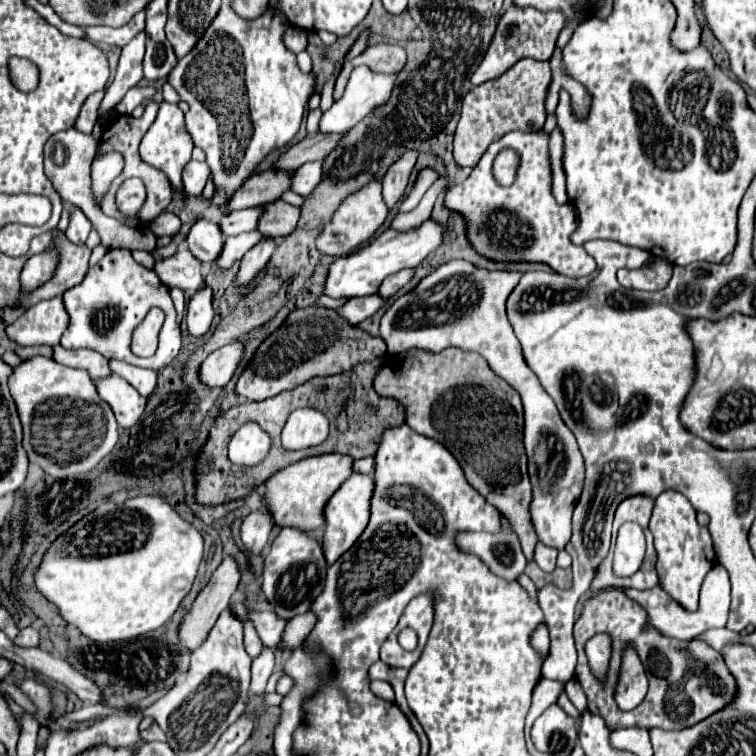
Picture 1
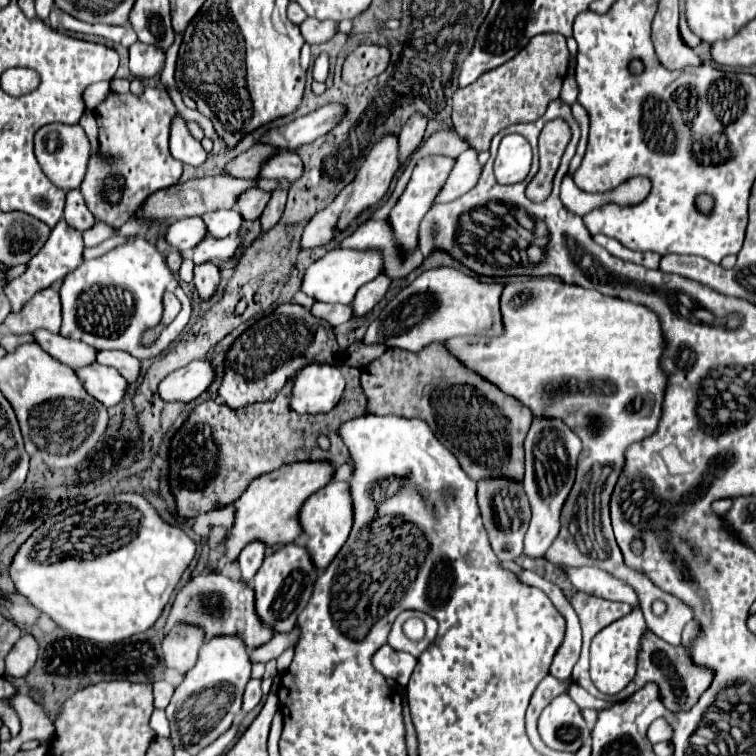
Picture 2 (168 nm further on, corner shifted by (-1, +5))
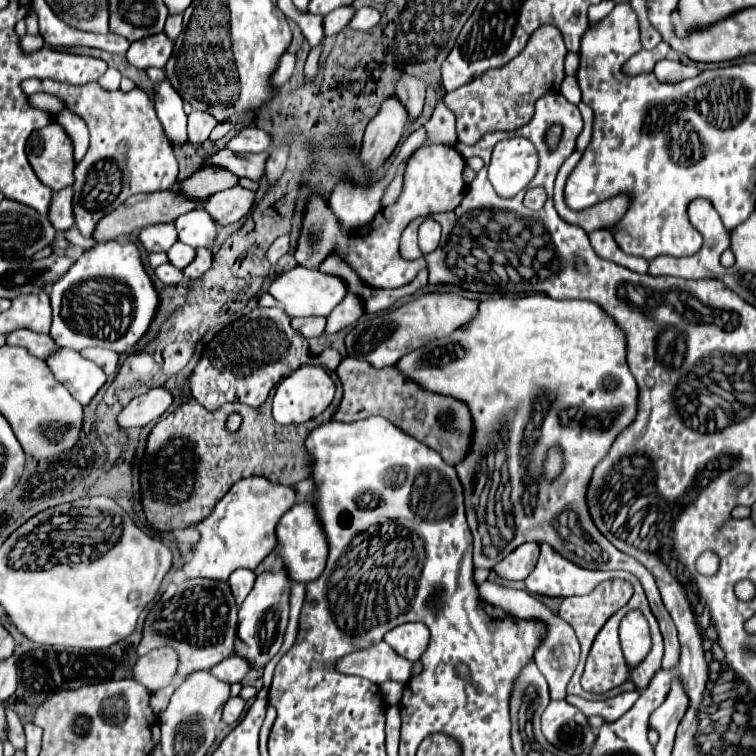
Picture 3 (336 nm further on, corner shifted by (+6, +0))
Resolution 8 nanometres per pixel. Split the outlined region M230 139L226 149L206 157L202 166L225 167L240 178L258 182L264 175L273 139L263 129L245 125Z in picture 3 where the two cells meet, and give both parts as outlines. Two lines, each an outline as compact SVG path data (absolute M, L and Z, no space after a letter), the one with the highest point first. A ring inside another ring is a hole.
M245 125L243 131L238 129L235 136L230 139L226 146L233 151L241 153L262 153L270 150L273 146L273 139L263 129Z
M233 149L217 150L210 157L206 157L202 166L218 165L225 167L240 178L258 182L264 175L270 152L241 153Z

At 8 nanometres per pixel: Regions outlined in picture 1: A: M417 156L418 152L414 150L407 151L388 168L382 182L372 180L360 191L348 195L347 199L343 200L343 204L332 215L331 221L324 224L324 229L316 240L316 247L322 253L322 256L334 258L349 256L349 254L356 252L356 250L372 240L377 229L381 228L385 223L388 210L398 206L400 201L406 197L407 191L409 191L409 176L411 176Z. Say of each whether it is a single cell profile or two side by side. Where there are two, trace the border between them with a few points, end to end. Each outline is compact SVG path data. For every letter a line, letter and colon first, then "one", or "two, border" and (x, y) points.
A: two, border (382, 182), (381, 195), (387, 210)

